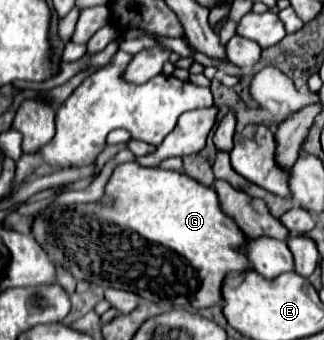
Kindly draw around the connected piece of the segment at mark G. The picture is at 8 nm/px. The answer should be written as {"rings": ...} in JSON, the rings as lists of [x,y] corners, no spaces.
{"rings":[[[137,162],[119,164],[107,186],[105,194],[115,198],[113,208],[97,204],[73,204],[67,208],[53,208],[41,212],[33,222],[33,236],[45,248],[53,264],[67,268],[75,280],[89,280],[103,288],[121,288],[139,294],[159,306],[181,308],[211,308],[223,302],[221,284],[229,272],[253,270],[247,260],[247,236],[231,218],[221,210],[217,192],[199,180],[163,168],[145,168]]]}

